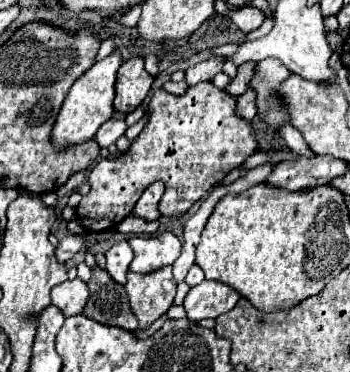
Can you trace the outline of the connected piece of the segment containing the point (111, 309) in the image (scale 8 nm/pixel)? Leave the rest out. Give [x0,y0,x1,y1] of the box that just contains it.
[84,267,138,331]

